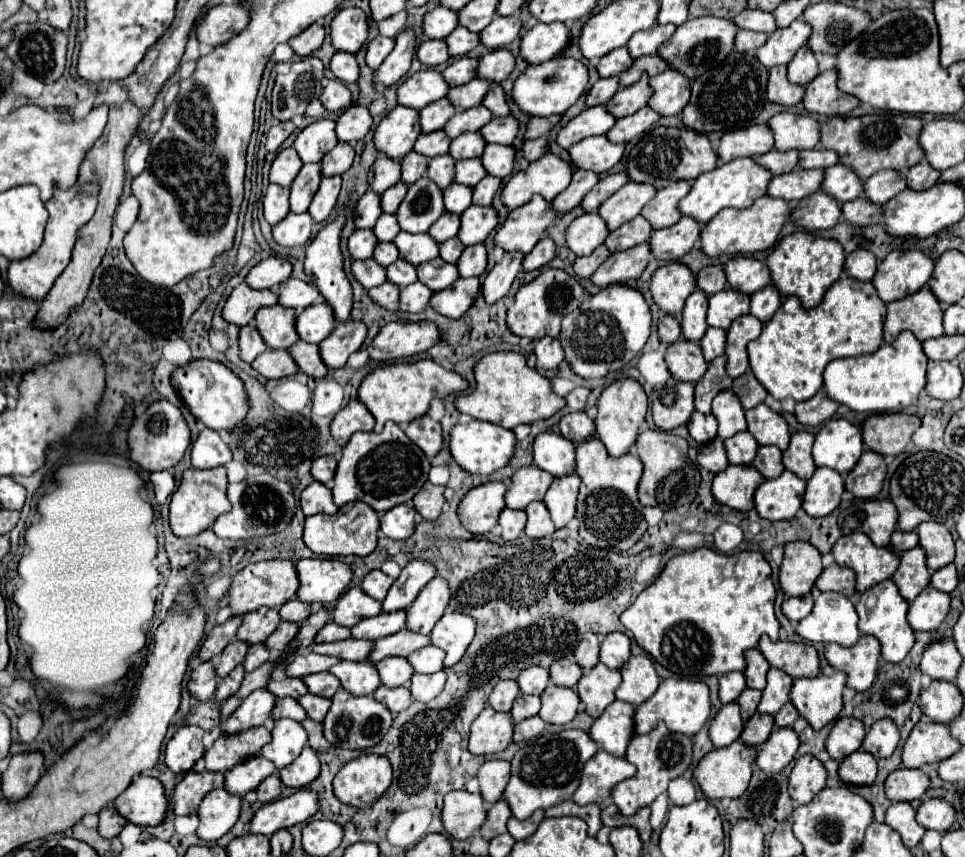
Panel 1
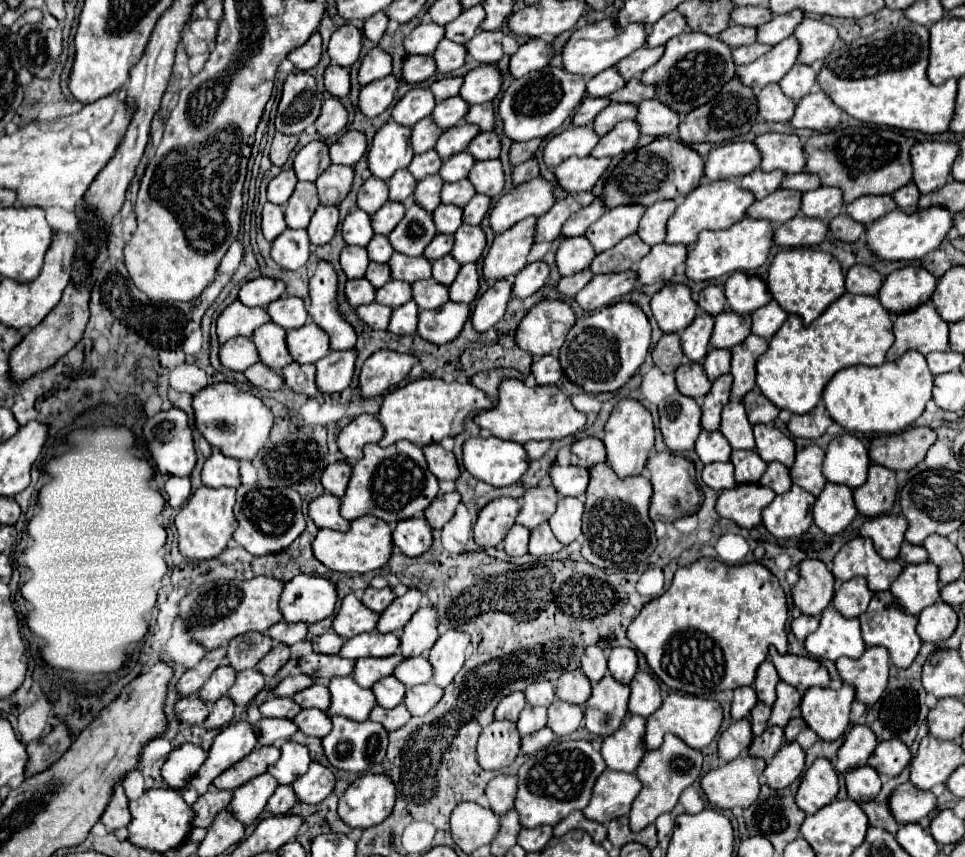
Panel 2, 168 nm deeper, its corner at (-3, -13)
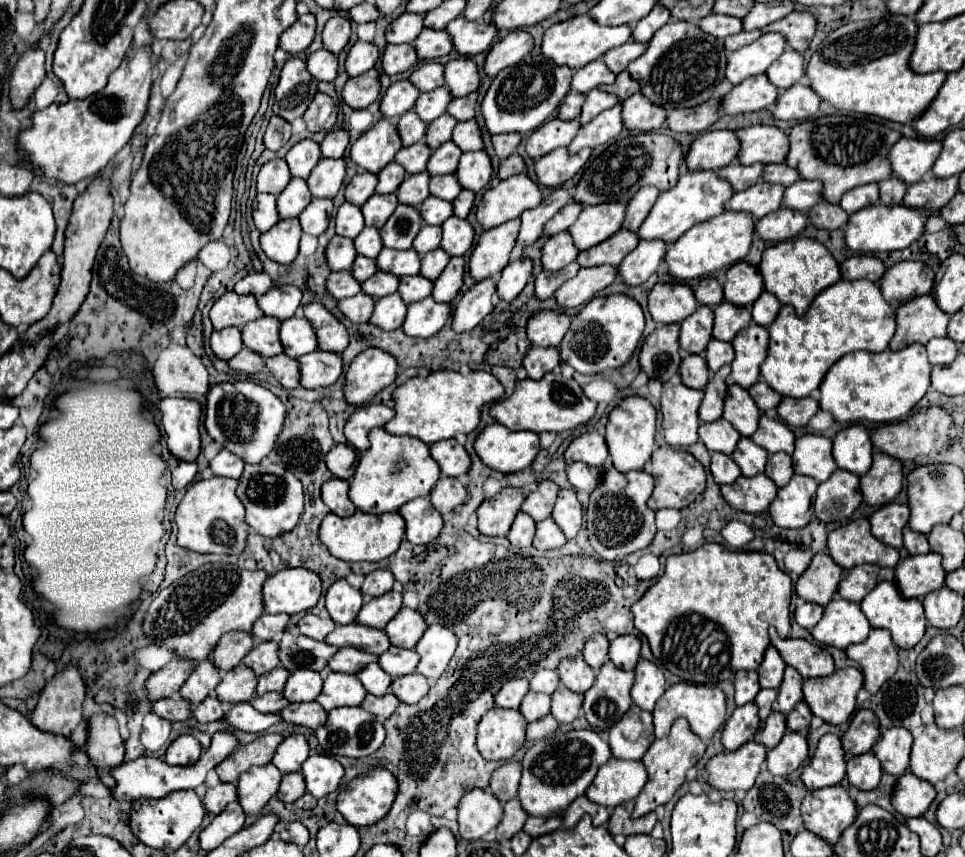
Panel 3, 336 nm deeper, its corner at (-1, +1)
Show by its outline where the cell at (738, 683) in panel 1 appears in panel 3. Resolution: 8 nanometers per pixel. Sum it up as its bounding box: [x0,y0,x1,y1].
[736,670,760,706]

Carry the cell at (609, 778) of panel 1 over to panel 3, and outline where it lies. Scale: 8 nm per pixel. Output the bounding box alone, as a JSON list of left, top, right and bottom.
[586,758,646,810]

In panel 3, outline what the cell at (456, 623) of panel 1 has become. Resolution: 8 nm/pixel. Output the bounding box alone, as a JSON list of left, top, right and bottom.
[416,624,458,682]

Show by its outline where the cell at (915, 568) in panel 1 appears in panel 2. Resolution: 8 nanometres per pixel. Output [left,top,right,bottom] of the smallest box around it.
[890,562,940,616]

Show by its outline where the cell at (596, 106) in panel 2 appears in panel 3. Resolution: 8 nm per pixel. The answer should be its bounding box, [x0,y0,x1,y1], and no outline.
[558,92,586,120]

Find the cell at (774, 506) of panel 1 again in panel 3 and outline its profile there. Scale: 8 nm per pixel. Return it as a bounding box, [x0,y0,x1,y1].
[770,474,816,528]

